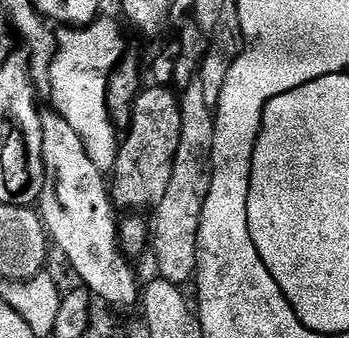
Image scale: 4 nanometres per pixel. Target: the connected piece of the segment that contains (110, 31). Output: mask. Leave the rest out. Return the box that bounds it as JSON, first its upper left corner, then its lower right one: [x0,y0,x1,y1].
[51,19,122,174]

